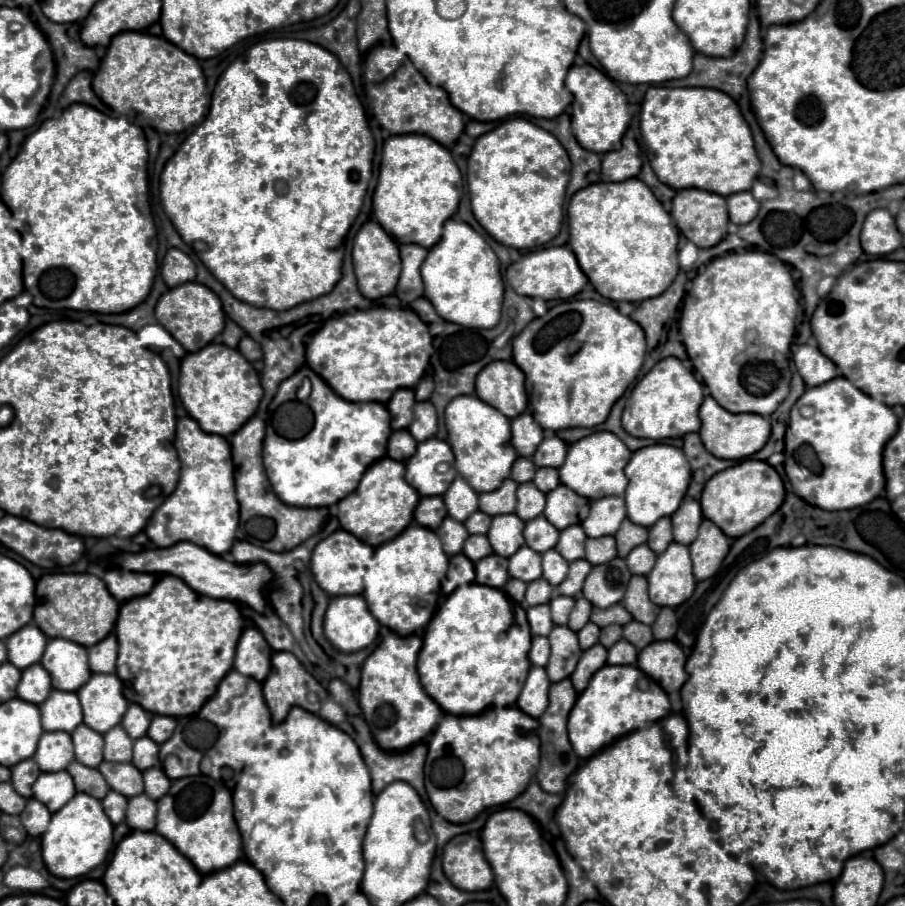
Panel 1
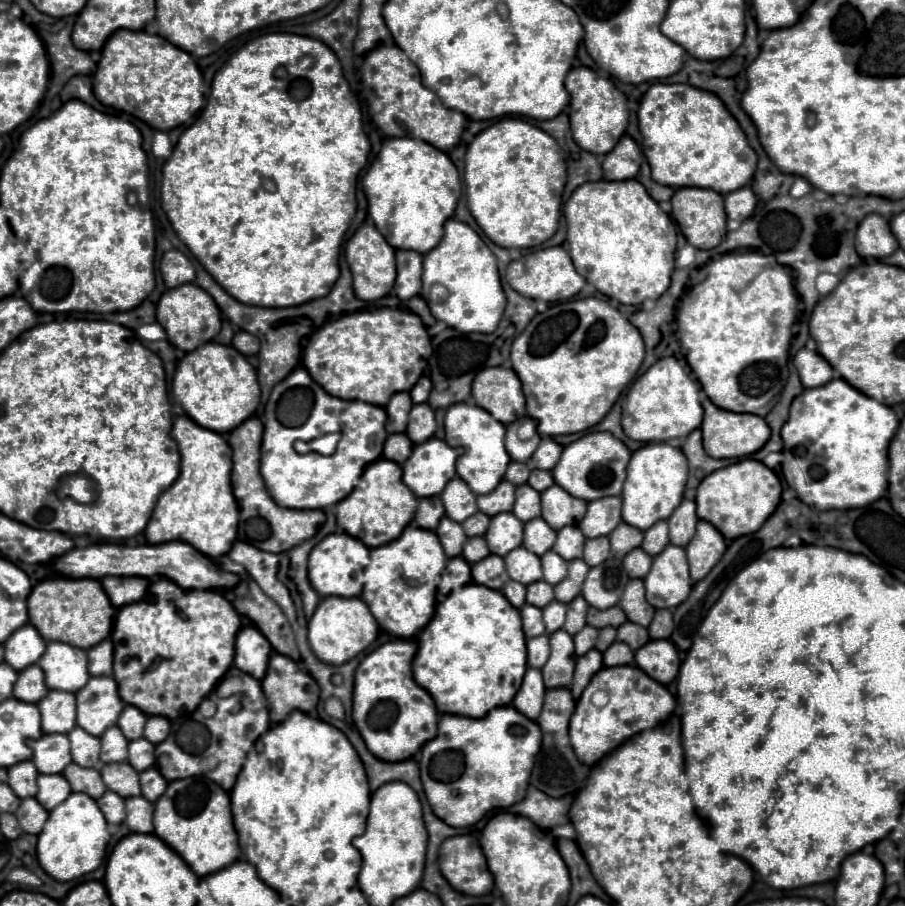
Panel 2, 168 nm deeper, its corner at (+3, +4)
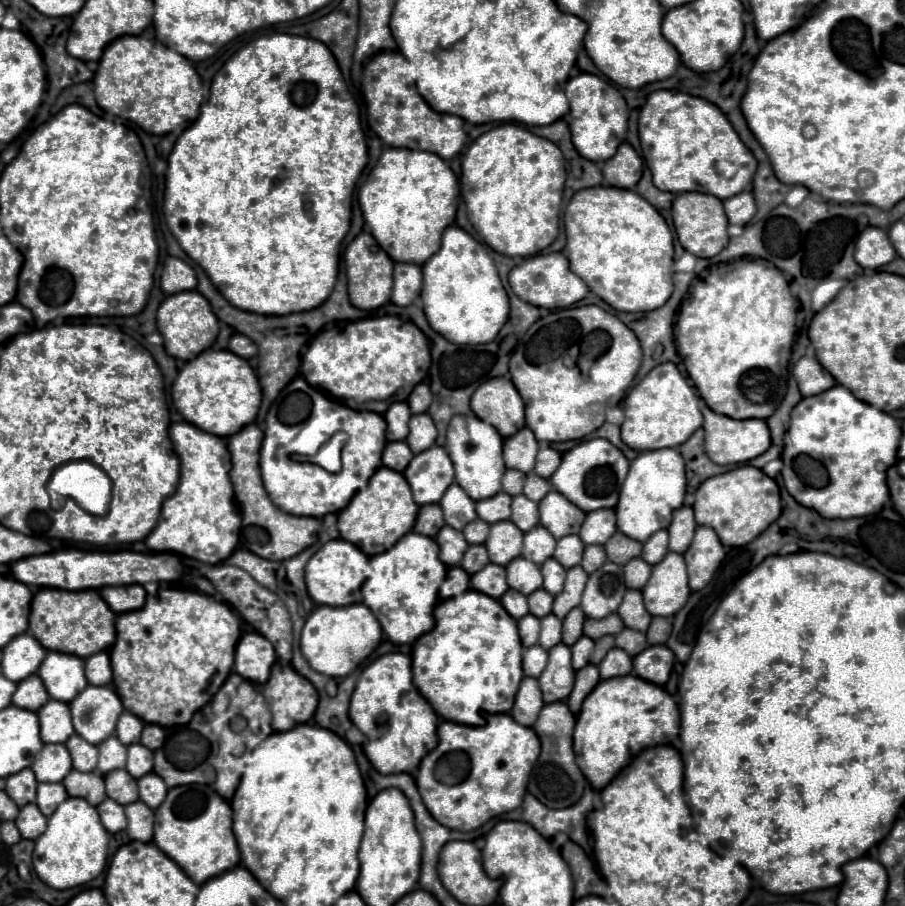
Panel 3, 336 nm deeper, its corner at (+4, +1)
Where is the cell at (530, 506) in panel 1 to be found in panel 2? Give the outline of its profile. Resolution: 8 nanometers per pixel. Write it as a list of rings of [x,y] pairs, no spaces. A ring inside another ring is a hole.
[[[519,485],[515,489],[515,495],[517,495],[517,499],[515,499],[515,505],[513,505],[513,513],[521,521],[531,521],[531,519],[541,515],[539,493],[531,485]]]

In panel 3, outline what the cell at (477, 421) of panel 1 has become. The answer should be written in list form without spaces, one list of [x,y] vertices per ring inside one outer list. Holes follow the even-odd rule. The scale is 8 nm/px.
[[[474,414],[468,416],[454,416],[448,426],[446,434],[446,452],[450,454],[450,460],[454,462],[456,470],[456,482],[466,490],[466,494],[478,502],[492,498],[502,490],[502,474],[506,472],[506,466],[502,462],[502,436],[494,430],[494,426],[482,422]]]

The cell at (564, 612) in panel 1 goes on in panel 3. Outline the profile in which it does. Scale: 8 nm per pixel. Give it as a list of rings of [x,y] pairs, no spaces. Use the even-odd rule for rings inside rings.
[[[554,614],[542,618],[542,632],[540,632],[540,646],[544,650],[550,650],[552,646],[560,644],[562,640],[562,622],[558,618],[554,618]]]

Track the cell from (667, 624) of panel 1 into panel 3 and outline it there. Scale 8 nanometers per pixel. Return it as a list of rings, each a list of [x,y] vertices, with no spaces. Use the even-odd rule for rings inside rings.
[[[652,618],[652,624],[646,632],[648,644],[666,644],[670,636],[670,620],[668,618]]]

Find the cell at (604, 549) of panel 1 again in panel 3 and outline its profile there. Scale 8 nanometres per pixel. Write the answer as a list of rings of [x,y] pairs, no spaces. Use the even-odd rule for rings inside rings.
[[[586,546],[584,548],[584,558],[582,558],[582,568],[592,574],[594,570],[598,570],[602,564],[606,562],[606,552],[602,546]]]

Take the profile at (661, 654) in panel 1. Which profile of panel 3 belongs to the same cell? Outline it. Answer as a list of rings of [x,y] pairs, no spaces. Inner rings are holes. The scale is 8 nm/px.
[[[648,646],[642,654],[634,658],[634,674],[648,682],[664,686],[668,682],[672,664],[674,664],[674,654],[670,654],[670,648]]]

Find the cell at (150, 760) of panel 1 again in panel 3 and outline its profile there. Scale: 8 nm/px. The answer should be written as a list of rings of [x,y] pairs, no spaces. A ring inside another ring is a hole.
[[[134,744],[128,746],[128,762],[126,762],[126,770],[130,772],[130,776],[134,778],[142,778],[144,774],[150,774],[154,766],[154,756],[152,750],[148,750],[142,744]]]

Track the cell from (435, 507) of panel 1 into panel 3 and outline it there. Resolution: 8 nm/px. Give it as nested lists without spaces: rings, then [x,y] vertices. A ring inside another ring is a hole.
[[[434,504],[434,506],[420,506],[418,520],[416,520],[416,526],[414,526],[414,530],[418,534],[434,538],[442,526],[444,526],[444,518],[442,518],[442,510],[440,510],[438,504]]]

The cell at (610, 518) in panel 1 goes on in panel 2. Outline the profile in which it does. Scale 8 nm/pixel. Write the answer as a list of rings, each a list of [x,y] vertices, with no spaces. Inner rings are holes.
[[[603,497],[587,505],[587,513],[579,523],[585,537],[609,535],[621,523],[621,497]]]

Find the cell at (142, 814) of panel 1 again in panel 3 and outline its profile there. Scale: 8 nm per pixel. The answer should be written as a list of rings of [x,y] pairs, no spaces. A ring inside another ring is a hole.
[[[132,802],[126,806],[128,818],[128,836],[138,842],[152,842],[152,828],[154,828],[154,810],[150,810],[144,802]]]

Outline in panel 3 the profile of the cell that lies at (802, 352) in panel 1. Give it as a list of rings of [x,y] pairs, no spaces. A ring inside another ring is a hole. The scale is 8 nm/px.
[[[802,356],[794,364],[792,374],[798,380],[798,388],[804,398],[816,396],[816,394],[826,392],[828,388],[834,386],[834,378],[830,378],[830,374],[820,366],[820,362],[810,356]]]

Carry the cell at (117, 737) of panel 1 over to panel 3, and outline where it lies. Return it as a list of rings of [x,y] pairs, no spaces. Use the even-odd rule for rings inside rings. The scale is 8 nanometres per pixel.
[[[110,736],[102,744],[98,744],[98,750],[100,750],[100,758],[96,770],[100,774],[108,774],[110,770],[118,770],[126,766],[126,746],[122,746],[118,738]]]

